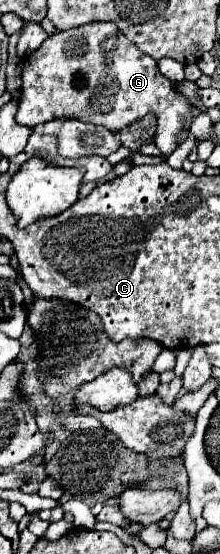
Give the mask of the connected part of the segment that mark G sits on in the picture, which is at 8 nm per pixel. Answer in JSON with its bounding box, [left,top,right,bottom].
[17,22,199,156]

